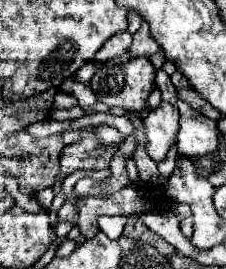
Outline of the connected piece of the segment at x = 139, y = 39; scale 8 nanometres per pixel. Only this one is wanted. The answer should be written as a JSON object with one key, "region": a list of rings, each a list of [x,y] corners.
{"region":[[[142,21],[140,31],[134,33],[134,41],[132,41],[132,47],[128,49],[128,53],[132,57],[140,57],[140,55],[154,55],[156,51],[160,51],[160,45],[156,45],[156,41],[152,41],[148,23]]]}

